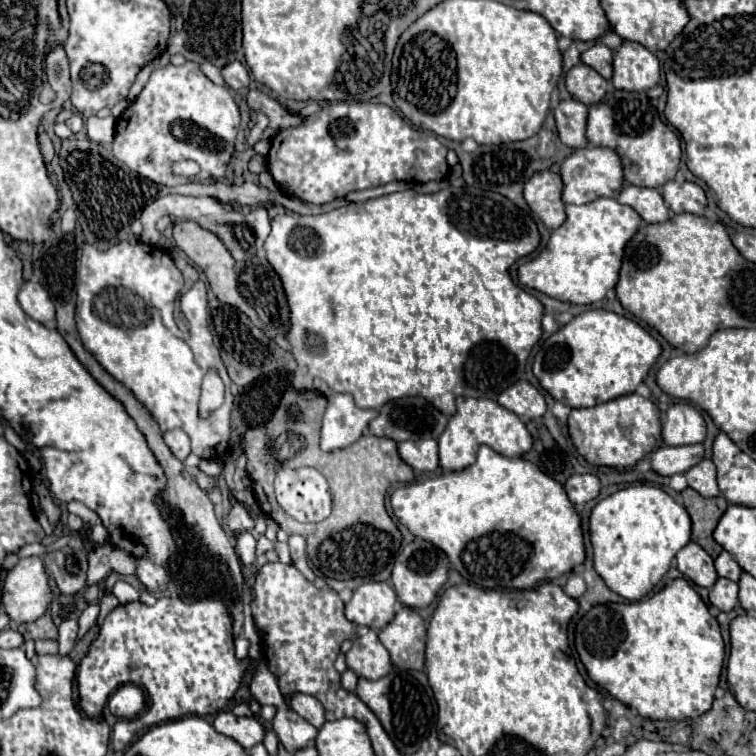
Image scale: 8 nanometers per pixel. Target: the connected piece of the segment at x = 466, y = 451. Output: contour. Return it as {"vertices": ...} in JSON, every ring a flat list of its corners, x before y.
{"vertices":[[460,397,456,399,456,415,450,417,448,427,438,439,440,449,440,467,446,471,462,471,464,467,476,461,476,451,480,445,492,447,496,453,506,457,522,457,532,447,532,437,520,417,504,409,498,401,492,399,474,399]]}

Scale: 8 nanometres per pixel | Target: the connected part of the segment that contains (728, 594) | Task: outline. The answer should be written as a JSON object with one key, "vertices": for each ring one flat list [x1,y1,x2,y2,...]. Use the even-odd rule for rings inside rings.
{"vertices":[[718,579,708,595,710,603,720,611,732,611,738,603,738,585,730,579]]}

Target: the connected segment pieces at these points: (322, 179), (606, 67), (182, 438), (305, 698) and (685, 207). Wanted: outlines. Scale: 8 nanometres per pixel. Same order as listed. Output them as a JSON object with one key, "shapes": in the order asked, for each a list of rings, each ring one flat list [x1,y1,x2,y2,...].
{"shapes":[[[336,101,304,117,298,127,276,133,268,153,268,173,288,193,308,203,328,203,350,191,390,181,426,183,446,179,448,149,432,135,414,129,394,109,380,103]],[[596,43,590,49,586,49,582,53,582,63,598,71,604,79,612,77,612,51,602,43]],[[180,429,166,431,164,441,180,461,184,461,190,455,190,439,188,439,188,435,184,431,180,431]],[[290,693,284,697,286,705,296,711,300,717,304,717,308,723,312,723,314,727,322,727,324,723,324,707,310,695,304,693]],[[676,180,668,181,662,185,662,197,670,211,674,213,694,213,702,215,706,207,706,195,702,187,696,183,678,183]]]}

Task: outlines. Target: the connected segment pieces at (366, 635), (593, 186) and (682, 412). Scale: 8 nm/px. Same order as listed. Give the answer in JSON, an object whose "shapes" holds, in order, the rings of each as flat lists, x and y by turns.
{"shapes":[[[366,629,360,637,356,637,352,649,346,653,346,665,358,677,366,679,380,679,392,667,390,655,378,641,374,629]],[[592,145,576,149,570,157,566,157,560,165,560,177,564,183,562,201,564,203,576,203,576,205,590,203,598,197,614,197,622,189,622,183,624,183,618,153,614,149,592,147]],[[688,403,670,405,662,423,664,445,694,445,706,437,706,423,698,409]]]}

